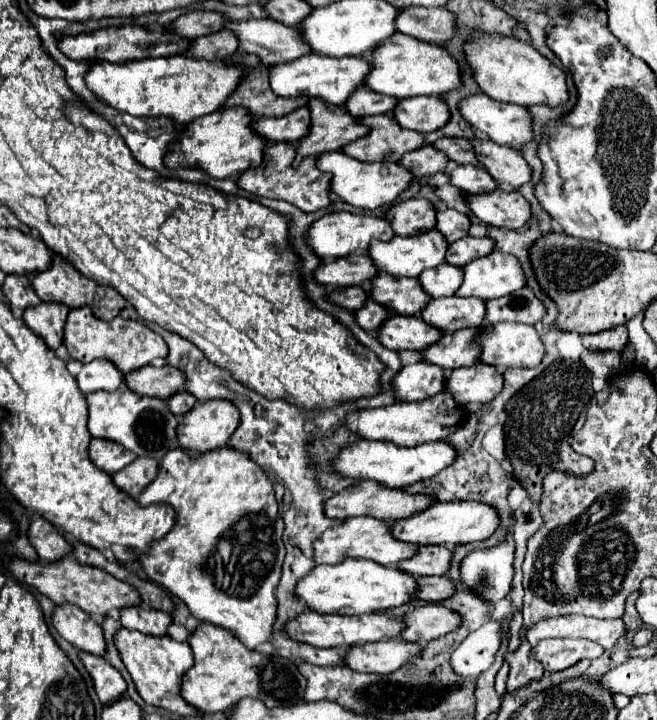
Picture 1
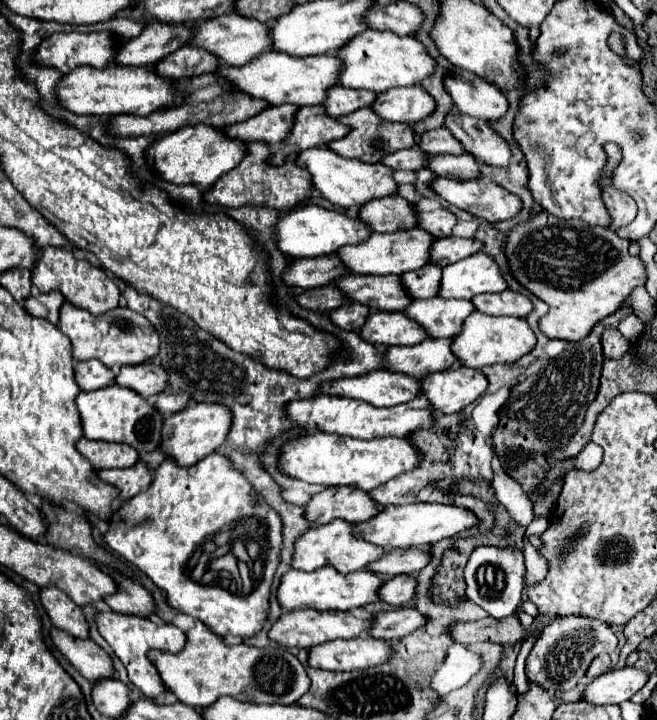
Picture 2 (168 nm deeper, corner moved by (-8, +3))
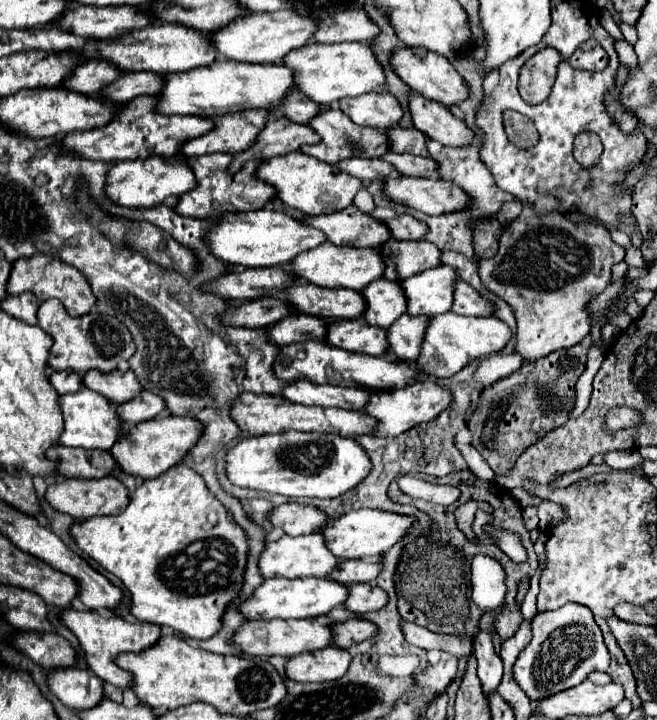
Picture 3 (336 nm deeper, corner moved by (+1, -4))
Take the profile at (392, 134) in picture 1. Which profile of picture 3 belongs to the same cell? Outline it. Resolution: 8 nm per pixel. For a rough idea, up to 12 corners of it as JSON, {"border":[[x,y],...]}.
{"border":[[324,107],[310,127],[322,143],[302,151],[328,165],[378,159],[390,151],[386,131],[358,127]]}

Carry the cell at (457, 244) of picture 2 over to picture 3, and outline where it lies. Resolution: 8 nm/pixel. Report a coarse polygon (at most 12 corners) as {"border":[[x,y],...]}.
{"border":[[424,239],[380,245],[388,277],[400,281],[442,265]]}

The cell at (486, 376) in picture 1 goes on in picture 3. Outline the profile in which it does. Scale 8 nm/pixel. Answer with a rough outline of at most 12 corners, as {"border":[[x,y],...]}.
{"border":[[436,379],[372,393],[374,435],[394,437],[452,405]]}

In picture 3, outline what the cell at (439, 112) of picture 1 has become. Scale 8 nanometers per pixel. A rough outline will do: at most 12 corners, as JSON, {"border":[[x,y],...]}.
{"border":[[388,91],[340,99],[358,125],[390,129],[404,111]]}

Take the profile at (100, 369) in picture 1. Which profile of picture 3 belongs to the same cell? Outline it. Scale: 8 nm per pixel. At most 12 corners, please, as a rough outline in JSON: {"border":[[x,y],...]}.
{"border":[[54,371],[50,383],[60,395],[84,387],[76,371]]}

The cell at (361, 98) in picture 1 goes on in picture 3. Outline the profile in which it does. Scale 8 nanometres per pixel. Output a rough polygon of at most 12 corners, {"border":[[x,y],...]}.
{"border":[[302,91],[286,97],[280,117],[308,125],[322,109]]}

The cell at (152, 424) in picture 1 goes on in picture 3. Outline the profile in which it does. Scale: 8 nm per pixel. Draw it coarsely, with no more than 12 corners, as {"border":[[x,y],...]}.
{"border":[[62,395],[60,445],[112,449],[126,431],[104,395]]}

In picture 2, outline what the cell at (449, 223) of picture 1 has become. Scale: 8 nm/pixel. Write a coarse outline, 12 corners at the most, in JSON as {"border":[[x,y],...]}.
{"border":[[445,208],[417,214],[417,228],[433,238],[451,236],[457,224]]}

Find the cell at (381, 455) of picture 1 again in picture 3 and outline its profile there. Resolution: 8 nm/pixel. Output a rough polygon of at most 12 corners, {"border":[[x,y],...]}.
{"border":[[288,431],[226,453],[234,485],[334,499],[372,461],[356,439]]}

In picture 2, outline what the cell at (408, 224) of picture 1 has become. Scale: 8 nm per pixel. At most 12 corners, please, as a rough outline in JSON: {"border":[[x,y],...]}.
{"border":[[401,196],[371,200],[357,214],[375,232],[415,228]]}

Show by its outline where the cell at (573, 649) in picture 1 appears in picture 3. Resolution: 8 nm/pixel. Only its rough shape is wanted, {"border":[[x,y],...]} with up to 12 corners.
{"border":[[588,607],[538,613],[514,677],[532,703],[606,671]]}

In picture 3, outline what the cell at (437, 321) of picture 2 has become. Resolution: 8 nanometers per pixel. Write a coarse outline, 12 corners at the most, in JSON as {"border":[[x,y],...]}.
{"border":[[400,315],[388,329],[390,353],[414,361],[430,315]]}

